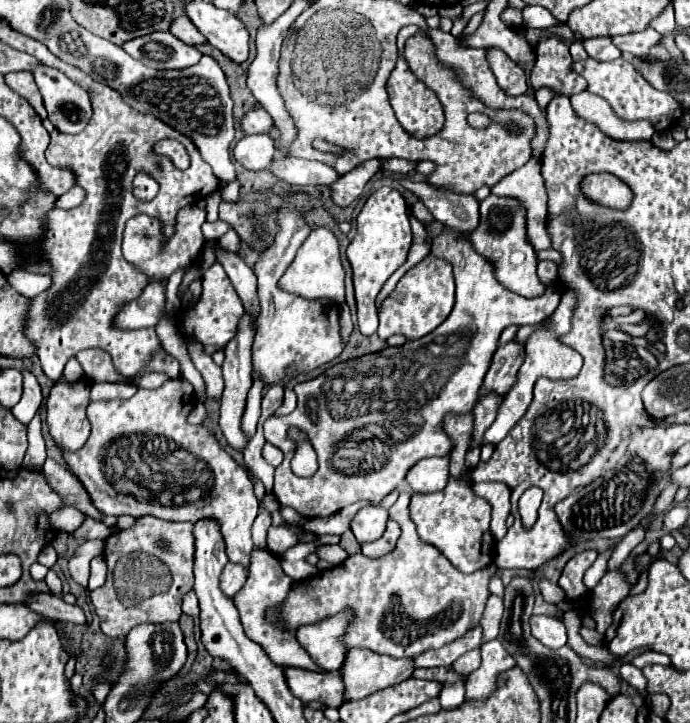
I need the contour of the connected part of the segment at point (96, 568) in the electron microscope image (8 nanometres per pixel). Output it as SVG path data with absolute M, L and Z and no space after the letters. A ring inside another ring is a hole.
M95 557L90 563L90 578L88 581L88 589L93 591L105 583L105 575L107 575L107 565L103 557Z

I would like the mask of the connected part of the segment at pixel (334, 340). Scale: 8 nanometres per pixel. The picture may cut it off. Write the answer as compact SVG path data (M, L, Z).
M297 195L293 201L287 201L289 207L279 209L281 231L277 241L265 255L255 263L255 275L259 279L259 317L257 317L257 335L253 343L253 371L259 375L265 387L281 383L285 379L305 375L317 367L331 363L341 351L343 343L339 337L339 307L329 299L305 301L293 297L277 287L281 273L293 261L301 243L309 237L311 229L303 219L303 209L309 209L305 195Z

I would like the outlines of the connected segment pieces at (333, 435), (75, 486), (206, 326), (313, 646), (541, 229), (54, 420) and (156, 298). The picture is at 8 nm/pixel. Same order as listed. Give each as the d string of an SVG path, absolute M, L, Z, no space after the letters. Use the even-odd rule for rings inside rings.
M401 179L399 183L407 190L413 191L429 209L429 213L439 219L449 231L435 237L431 245L431 253L435 257L441 257L451 263L455 285L457 285L457 297L455 307L445 323L441 323L433 333L407 341L401 347L385 347L383 351L369 353L345 363L339 363L335 367L329 367L323 375L295 385L297 393L297 409L291 415L285 417L269 417L265 421L265 439L279 447L285 455L283 463L275 469L275 497L281 505L293 507L301 517L313 519L313 517L329 517L343 507L357 503L357 501L369 501L371 505L379 505L379 501L395 491L401 481L405 479L407 471L415 461L423 457L443 457L451 449L451 439L447 431L443 429L443 421L447 415L465 415L471 413L473 405L477 403L479 389L483 385L483 377L489 369L491 357L497 349L499 335L509 325L537 325L543 319L547 319L555 307L558 307L562 297L562 287L556 285L547 287L542 296L528 299L521 297L513 291L507 291L499 285L499 281L493 277L493 265L485 261L463 237L471 233L479 223L479 203L475 197L461 197L455 193L441 193L441 189L433 189L427 181L413 182L410 179ZM289 427L299 427L307 433L313 449L319 457L319 469L313 477L303 479L297 477L289 461L295 453L295 443L287 437Z
M47 459L43 465L43 475L45 475L45 481L49 483L49 487L61 497L61 501L67 507L75 507L75 509L87 513L89 517L101 521L101 513L93 507L83 485L77 481L77 477L71 471L61 467L53 459Z
M213 263L204 272L202 287L201 301L189 313L185 313L185 319L179 319L179 331L185 337L195 337L203 345L225 347L231 341L231 337L235 335L237 323L239 323L241 315L245 313L245 309L241 305L241 297L233 289L233 283L229 281L227 273L223 271L223 267L219 263Z
M339 613L337 617L325 619L317 625L303 625L297 631L297 641L305 647L311 659L325 671L337 671L341 661L345 659L345 645L339 637L345 633L345 625L349 625L351 613Z
M531 157L521 169L515 169L505 181L497 183L491 189L497 197L517 199L525 209L527 221L527 239L535 251L549 249L549 235L545 233L545 217L547 217L547 193L541 181L541 159Z
M59 379L47 399L47 425L49 435L61 453L77 451L85 445L91 425L85 417L85 407L89 405L87 379L67 385Z
M151 283L113 319L117 329L141 329L155 325L155 313L165 313L165 283Z

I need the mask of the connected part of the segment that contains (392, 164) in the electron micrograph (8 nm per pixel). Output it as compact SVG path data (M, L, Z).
M383 159L382 162L382 172L389 171L393 173L408 174L410 171L414 170L418 162L407 161L405 159Z

